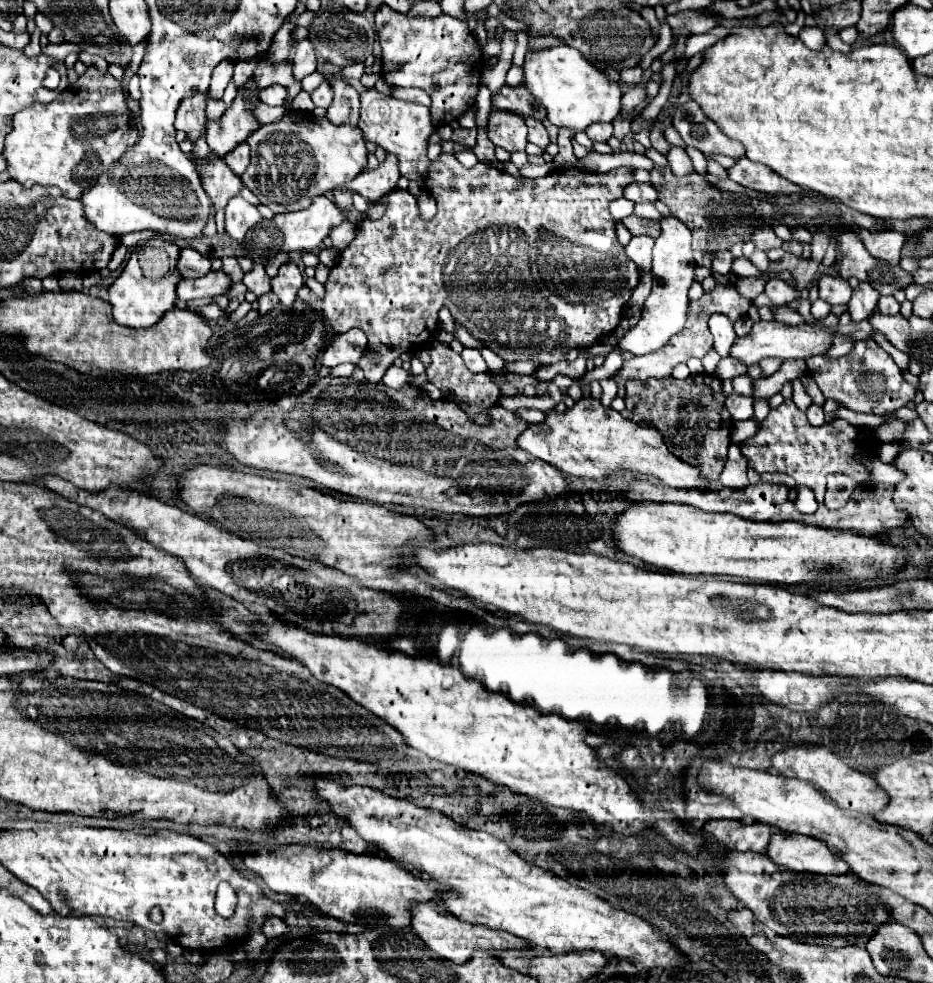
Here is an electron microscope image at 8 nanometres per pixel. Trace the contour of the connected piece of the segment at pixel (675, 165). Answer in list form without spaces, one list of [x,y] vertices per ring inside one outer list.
[[[670,146],[666,158],[668,158],[670,170],[674,172],[674,176],[686,176],[686,174],[692,174],[692,172],[694,172],[692,160],[690,160],[690,156],[686,154],[686,150],[676,148],[676,146]]]

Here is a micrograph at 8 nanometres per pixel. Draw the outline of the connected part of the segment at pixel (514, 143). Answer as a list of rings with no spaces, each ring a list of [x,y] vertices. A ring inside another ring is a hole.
[[[494,110],[488,120],[488,138],[494,142],[494,146],[500,146],[508,152],[524,150],[528,140],[526,140],[526,124],[524,118],[518,114]]]

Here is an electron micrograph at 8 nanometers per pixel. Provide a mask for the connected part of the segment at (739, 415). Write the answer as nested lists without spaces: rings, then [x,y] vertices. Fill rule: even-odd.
[[[730,394],[726,398],[726,408],[732,414],[734,420],[748,420],[754,416],[754,408],[752,408],[754,400],[748,396],[740,396],[740,394]]]

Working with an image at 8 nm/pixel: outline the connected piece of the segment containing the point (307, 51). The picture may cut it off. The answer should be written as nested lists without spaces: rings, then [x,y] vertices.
[[[302,40],[296,46],[296,54],[294,54],[294,78],[300,82],[304,76],[312,74],[318,68],[318,60],[312,48],[310,40]]]

